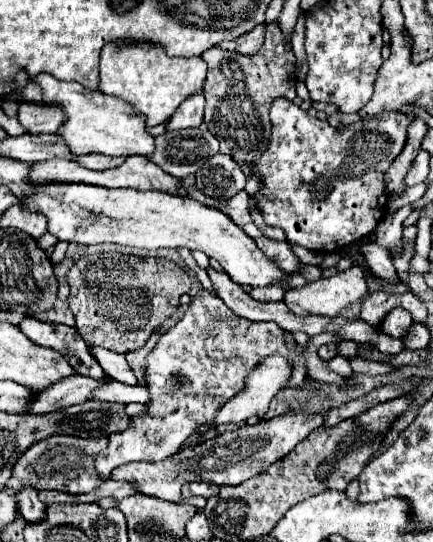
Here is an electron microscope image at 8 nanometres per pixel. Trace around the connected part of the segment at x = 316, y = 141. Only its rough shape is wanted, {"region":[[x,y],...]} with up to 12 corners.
{"region":[[291,100],[251,196],[287,242],[371,234],[411,116],[347,128]]}

